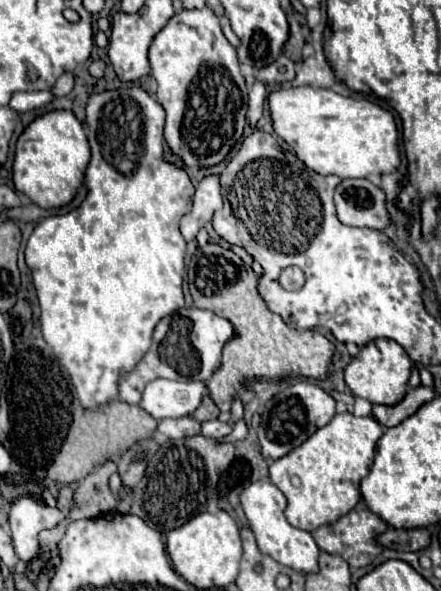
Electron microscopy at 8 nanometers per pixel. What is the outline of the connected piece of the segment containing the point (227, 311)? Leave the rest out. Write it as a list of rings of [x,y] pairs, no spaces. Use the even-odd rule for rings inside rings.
[[[211,243],[199,247],[189,261],[187,273],[193,305],[229,319],[235,329],[235,335],[223,347],[219,369],[207,381],[209,395],[219,411],[229,411],[233,393],[241,387],[243,379],[269,381],[281,375],[305,375],[313,379],[325,377],[333,355],[333,343],[313,329],[293,329],[279,315],[271,313],[257,293],[257,277],[253,269],[245,265],[231,249],[223,249],[221,245]]]

